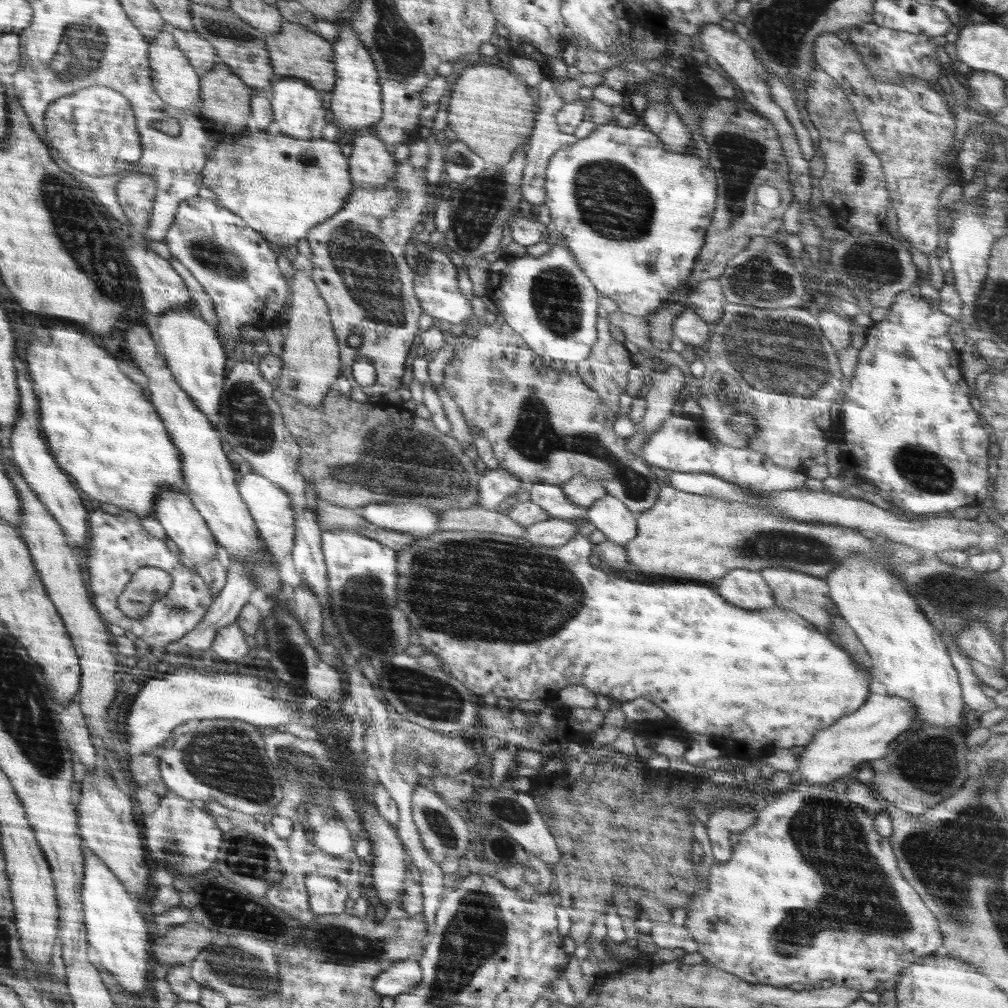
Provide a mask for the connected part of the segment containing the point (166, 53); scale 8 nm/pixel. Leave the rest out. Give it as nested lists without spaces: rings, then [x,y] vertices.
[[[164,27],[157,37],[152,39],[149,48],[149,68],[156,85],[156,91],[162,100],[176,108],[190,109],[194,112],[200,108],[201,82],[200,76],[189,64],[189,58],[181,51],[172,34],[172,27]]]

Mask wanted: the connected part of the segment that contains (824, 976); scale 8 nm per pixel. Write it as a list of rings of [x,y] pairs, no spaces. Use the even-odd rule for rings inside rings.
[[[821,785],[818,788],[814,788],[814,786],[806,786],[804,790],[786,790],[783,791],[782,794],[776,793],[772,798],[761,800],[757,805],[757,821],[754,826],[747,828],[740,832],[740,838],[737,844],[732,845],[732,854],[730,860],[725,863],[715,862],[708,871],[708,874],[705,876],[706,881],[708,881],[708,890],[704,890],[704,892],[697,892],[691,896],[692,904],[690,904],[690,910],[686,912],[686,922],[684,922],[685,929],[692,936],[692,940],[696,942],[696,949],[698,953],[700,953],[709,965],[716,967],[717,969],[723,970],[724,972],[728,972],[749,982],[750,984],[764,984],[770,985],[774,987],[788,987],[790,984],[794,984],[794,982],[798,982],[798,984],[816,984],[821,980],[829,980],[833,985],[836,986],[847,986],[848,988],[853,988],[858,991],[874,991],[878,986],[884,983],[886,980],[892,980],[894,976],[898,976],[898,972],[901,972],[902,969],[906,968],[908,965],[914,964],[916,962],[920,962],[922,958],[926,958],[926,956],[930,956],[936,954],[938,951],[942,949],[942,934],[940,934],[940,930],[938,930],[938,922],[936,922],[936,918],[932,916],[932,912],[928,912],[928,908],[924,906],[924,902],[920,900],[920,896],[910,888],[910,884],[906,884],[906,880],[902,878],[902,874],[900,874],[900,870],[898,870],[897,858],[893,853],[893,848],[891,842],[888,837],[881,836],[874,829],[873,818],[870,818],[870,815],[865,812],[864,807],[856,804],[855,802],[850,802],[847,799],[847,796],[844,794],[837,794],[836,790],[832,785]]]

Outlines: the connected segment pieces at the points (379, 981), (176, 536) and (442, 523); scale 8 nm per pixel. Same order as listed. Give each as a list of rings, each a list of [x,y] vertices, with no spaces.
[[[398,960],[374,978],[371,989],[381,996],[398,996],[414,988],[421,978],[421,968],[417,961]]]
[[[164,489],[157,494],[153,517],[165,528],[167,536],[178,546],[180,553],[190,559],[194,564],[214,558],[216,542],[208,530],[206,522],[202,520],[197,507],[186,493],[179,493],[174,489]]]
[[[472,505],[462,510],[446,510],[440,514],[437,530],[466,530],[500,533],[510,537],[523,537],[525,526],[505,513]]]

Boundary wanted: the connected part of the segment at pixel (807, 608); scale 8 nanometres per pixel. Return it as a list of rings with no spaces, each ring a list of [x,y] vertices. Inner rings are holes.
[[[765,568],[759,573],[771,588],[778,608],[799,614],[804,620],[814,624],[821,633],[828,636],[827,630],[830,630],[833,623],[831,618],[834,615],[841,616],[839,616],[834,601],[829,597],[829,588],[824,578],[783,568]]]

